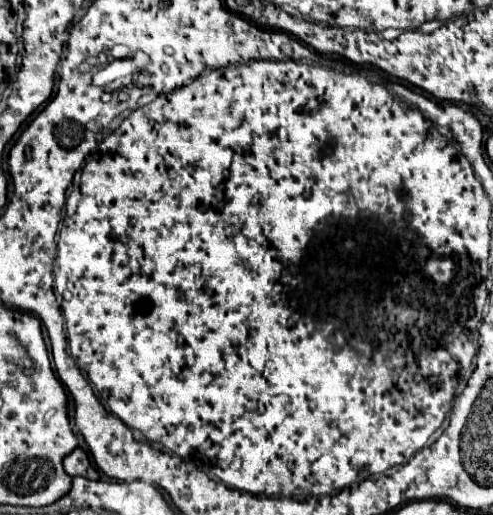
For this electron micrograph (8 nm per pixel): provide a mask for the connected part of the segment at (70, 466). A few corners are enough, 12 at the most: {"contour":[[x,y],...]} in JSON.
{"contour":[[83,449],[65,457],[63,465],[71,477],[99,479]]}

